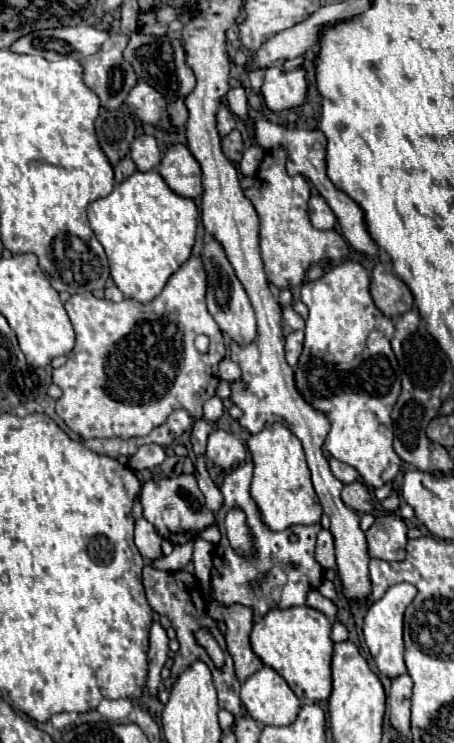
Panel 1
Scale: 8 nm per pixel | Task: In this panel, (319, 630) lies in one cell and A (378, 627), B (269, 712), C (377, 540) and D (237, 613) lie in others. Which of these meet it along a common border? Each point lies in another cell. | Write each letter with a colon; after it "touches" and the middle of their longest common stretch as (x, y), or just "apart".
A: apart
B: touches (285, 682)
C: apart
D: touches (251, 645)

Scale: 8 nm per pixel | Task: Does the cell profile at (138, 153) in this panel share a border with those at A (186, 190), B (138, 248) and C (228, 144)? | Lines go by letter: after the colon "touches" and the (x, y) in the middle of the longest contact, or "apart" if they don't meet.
A: touches (160, 160)
B: touches (146, 170)
C: apart

